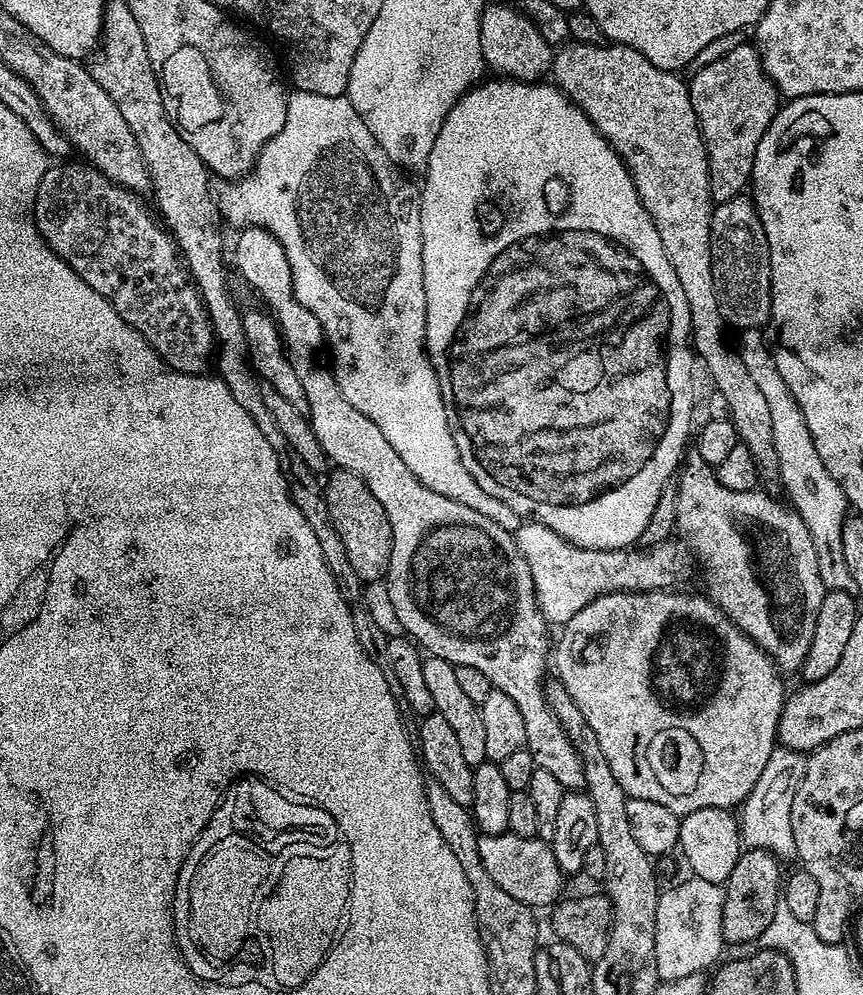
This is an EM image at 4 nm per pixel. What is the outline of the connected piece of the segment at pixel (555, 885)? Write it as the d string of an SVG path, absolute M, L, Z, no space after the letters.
M510 831L497 836L481 835L478 858L482 858L486 874L490 874L490 878L494 878L494 882L498 882L498 886L502 886L502 890L510 894L510 898L518 898L518 902L530 909L547 909L561 899L560 891L564 888L566 873L558 866L552 853L552 845L547 840L518 838L518 834Z

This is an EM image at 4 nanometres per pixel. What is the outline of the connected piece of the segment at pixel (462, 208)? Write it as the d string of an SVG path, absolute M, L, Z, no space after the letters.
M491 78L491 79L492 79L492 80L488 80L488 79L485 79L485 80L484 80L484 81L483 81L483 82L481 82L481 83L479 83L479 84L477 84L477 85L476 85L476 87L474 87L474 88L472 88L472 89L470 89L470 90L469 90L469 92L468 92L468 93L466 93L466 95L464 95L464 97L463 97L463 98L461 98L461 99L460 99L460 101L459 101L459 102L458 102L458 103L457 103L457 104L456 104L456 105L454 105L454 106L453 106L453 108L452 108L452 109L451 109L451 110L450 110L450 114L446 114L446 122L442 122L442 130L438 130L438 138L434 138L434 150L430 150L430 158L429 158L429 159L428 159L428 167L427 167L427 169L426 169L426 171L425 171L425 172L424 172L424 173L423 173L423 176L422 176L422 179L424 179L424 192L423 192L423 188L422 188L422 191L421 191L421 192L420 192L420 193L419 193L419 196L418 196L418 199L419 199L419 201L420 201L420 221L421 221L421 222L422 222L422 278L423 278L423 279L424 279L424 289L425 289L425 290L426 290L426 326L425 326L425 327L424 327L424 346L425 346L425 349L426 349L426 351L427 351L427 354L428 354L428 359L429 359L429 360L431 360L431 362L432 362L432 368L433 368L433 369L434 369L434 371L435 371L435 372L436 372L436 377L437 377L437 378L438 378L438 382L439 382L439 383L440 383L440 389L441 389L441 390L442 390L442 398L443 398L443 399L444 399L444 405L445 405L445 406L446 406L446 414L447 414L447 415L448 415L448 425L449 425L449 426L450 426L450 430L451 430L451 431L452 431L452 437L453 437L453 438L454 438L454 442L455 442L455 443L456 443L456 445L457 445L457 446L458 446L458 454L459 454L459 455L460 455L460 457L461 457L461 458L462 458L462 462L463 462L463 463L464 463L464 465L465 465L465 466L466 466L466 470L470 470L470 474L474 474L474 482L478 482L478 486L482 486L482 490L486 490L486 494L490 494L490 495L491 495L491 496L493 496L493 497L494 497L494 498L498 498L498 499L499 499L499 500L501 500L501 501L502 501L502 502L506 502L506 506L510 506L510 510L514 510L514 511L515 511L515 512L516 512L516 514L517 514L517 516L519 516L519 517L521 517L521 518L523 518L523 519L524 519L524 520L525 520L525 521L528 521L528 522L531 522L531 523L533 523L533 524L541 524L541 525L542 525L542 526L546 526L546 527L547 527L547 528L549 528L549 529L550 529L550 530L554 530L554 534L558 534L558 535L559 535L559 536L560 536L560 537L562 537L562 539L564 539L564 540L568 540L568 541L570 541L570 542L571 542L571 543L572 543L572 544L577 544L577 545L578 545L578 546L579 546L579 548L589 548L589 549L590 549L590 550L606 550L606 551L607 551L607 552L609 552L609 551L610 551L610 550L614 550L614 549L615 549L615 548L627 548L627 549L631 549L631 548L632 548L632 547L633 547L633 545L635 545L635 544L636 544L636 543L637 543L637 541L639 541L639 538L640 538L640 535L641 535L641 534L642 534L642 533L644 533L644 531L645 531L645 530L646 530L646 526L647 526L647 525L648 525L648 523L649 523L649 522L650 522L650 514L654 514L654 506L658 506L658 498L659 498L659 497L660 497L660 495L661 495L661 494L662 494L662 493L663 493L663 492L664 492L664 490L665 490L665 488L667 488L667 487L669 487L669 484L670 484L670 481L671 481L671 480L672 480L672 479L673 479L673 477L675 477L675 476L676 476L676 475L677 475L677 472L678 472L678 469L679 469L679 468L680 468L680 467L681 467L681 464L682 464L682 461L683 461L683 460L684 460L684 459L685 459L685 456L686 456L686 451L685 451L685 452L684 452L684 447L686 447L686 446L687 446L687 444L688 444L688 447L689 447L689 444L690 444L690 433L691 433L691 432L692 432L692 431L693 431L693 428L692 428L692 360L693 360L693 364L694 364L694 352L693 352L693 349L692 349L692 348L691 348L691 347L690 347L690 337L691 337L691 334L692 334L692 323L691 323L691 322L690 322L690 306L689 306L689 305L688 305L688 303L687 303L687 302L686 302L686 294L682 294L682 282L678 282L678 274L674 274L674 266L670 266L670 258L666 258L666 250L662 250L662 238L658 238L658 230L657 230L657 229L656 229L656 227L655 227L655 226L654 226L654 222L653 222L653 221L652 221L652 219L651 219L651 218L650 218L650 214L649 214L649 213L648 213L648 211L647 211L647 210L646 210L646 206L642 206L642 202L641 202L641 201L640 201L640 199L639 199L639 198L638 198L638 190L637 190L637 189L636 189L636 187L635 187L635 186L634 186L634 182L633 182L633 181L632 181L632 175L630 175L630 174L629 174L629 172L628 172L628 168L627 168L627 166L625 166L625 164L624 164L624 159L623 159L623 158L622 158L622 157L621 157L621 156L619 156L619 155L618 155L618 153L616 153L616 152L615 152L615 150L614 150L614 149L613 149L613 148L612 148L612 147L611 147L611 146L610 146L610 142L606 142L606 138L605 138L605 137L604 137L604 135L603 135L603 134L602 134L602 133L600 133L600 132L599 132L599 130L597 130L597 128L596 128L596 127L595 127L595 126L593 126L593 124L592 124L592 123L591 123L591 122L590 122L590 118L586 118L586 114L585 114L585 113L584 113L584 112L583 112L583 110L582 110L582 109L581 109L581 108L579 108L579 107L578 107L578 105L576 105L576 103L574 103L574 102L573 102L573 101L572 101L572 99L570 99L570 97L568 97L568 95L567 95L567 94L566 94L566 93L564 93L564 92L561 92L561 91L560 91L560 89L559 89L559 88L557 88L557 87L556 87L556 85L555 85L555 83L552 83L552 82L547 82L547 83L548 83L548 84L536 84L536 83L537 83L537 82L529 82L529 81L526 81L526 80L514 80L514 79L511 79L511 78Z

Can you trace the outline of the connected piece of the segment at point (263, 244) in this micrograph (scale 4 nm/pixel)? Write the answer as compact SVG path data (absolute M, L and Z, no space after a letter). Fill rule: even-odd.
M249 226L243 229L239 235L240 237L236 240L236 268L245 282L264 298L263 303L271 310L276 323L281 326L287 326L287 324L315 325L314 314L310 310L306 310L306 306L302 306L302 302L296 300L286 250L282 250L279 242L265 228Z

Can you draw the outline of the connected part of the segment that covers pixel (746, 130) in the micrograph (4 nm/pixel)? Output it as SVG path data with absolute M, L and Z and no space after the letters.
M752 42L734 46L730 54L693 71L690 77L692 80L687 81L690 102L694 106L694 114L700 123L700 133L704 135L704 148L708 152L708 177L712 183L710 194L716 204L721 204L741 195L749 187L754 170L754 154L758 154L758 142L762 142L762 134L766 134L770 122L776 117L782 97L776 85L764 73L760 52Z

